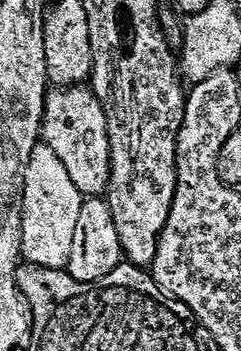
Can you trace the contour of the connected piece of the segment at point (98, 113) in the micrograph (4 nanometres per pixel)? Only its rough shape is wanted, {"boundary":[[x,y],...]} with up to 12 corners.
{"boundary":[[83,85],[52,90],[41,139],[84,196],[108,178],[107,114]]}

